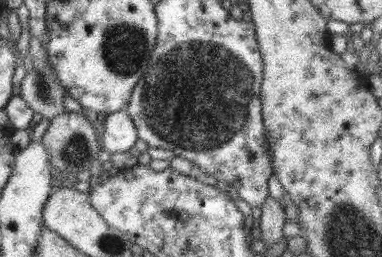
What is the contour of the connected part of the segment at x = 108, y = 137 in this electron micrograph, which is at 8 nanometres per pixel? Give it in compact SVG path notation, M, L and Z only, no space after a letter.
M125 110L107 115L100 131L102 150L110 154L127 152L139 140L137 127Z

